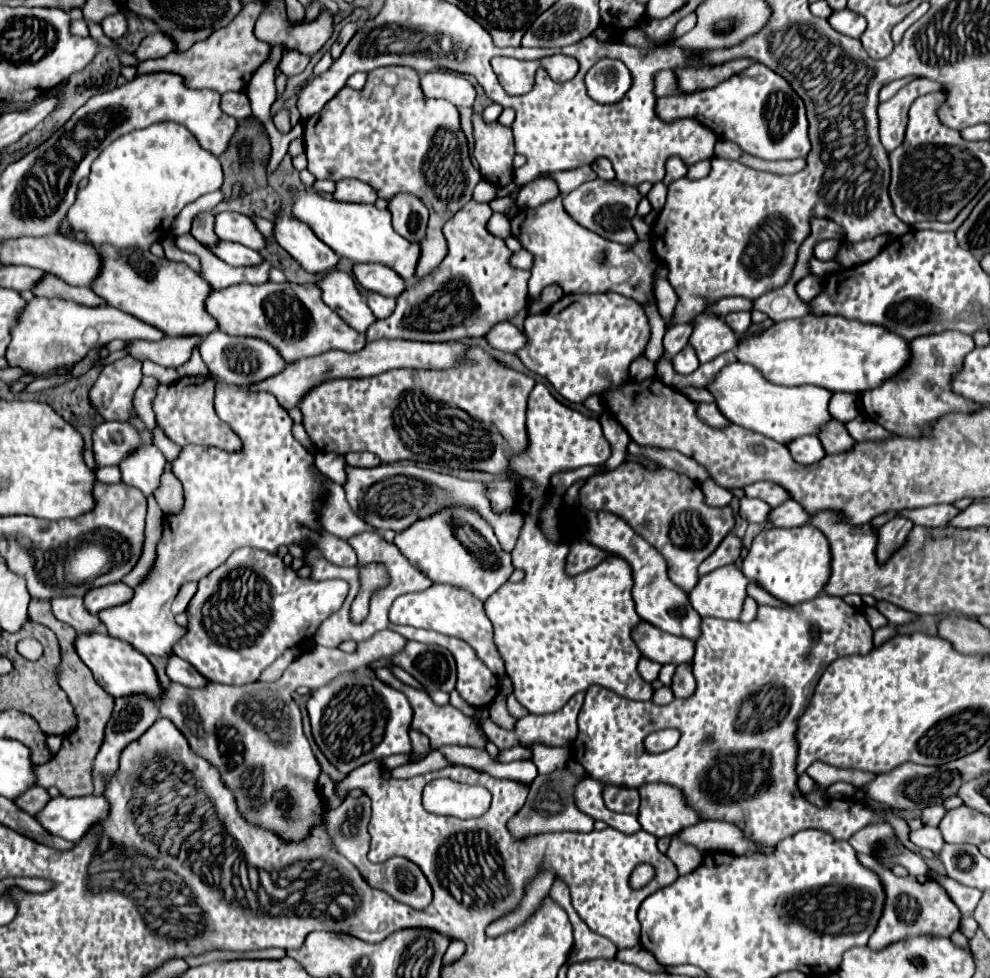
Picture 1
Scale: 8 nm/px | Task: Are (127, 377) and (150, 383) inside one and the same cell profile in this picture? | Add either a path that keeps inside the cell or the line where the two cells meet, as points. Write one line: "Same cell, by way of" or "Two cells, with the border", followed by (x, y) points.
Two cells, with the border (145, 376), (142, 379), (140, 386), (137, 388), (133, 404), (137, 416), (139, 416), (139, 418), (146, 424), (147, 430)

